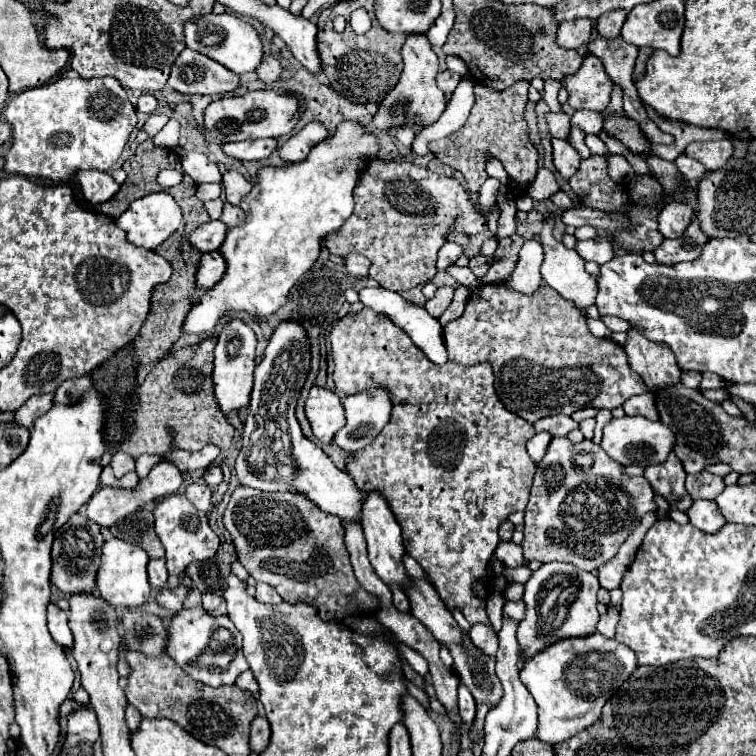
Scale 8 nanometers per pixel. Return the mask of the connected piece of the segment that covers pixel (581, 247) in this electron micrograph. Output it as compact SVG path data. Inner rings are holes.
M602 238L578 242L578 244L576 244L576 252L578 252L584 260L594 260L596 264L606 264L608 260L614 258L612 242L602 240Z

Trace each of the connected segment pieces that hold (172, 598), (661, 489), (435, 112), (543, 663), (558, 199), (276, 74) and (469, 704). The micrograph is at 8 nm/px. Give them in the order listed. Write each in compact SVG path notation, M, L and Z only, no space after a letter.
M166 586L166 588L160 588L158 592L158 604L172 610L172 612L180 612L184 608L184 598L188 594L188 588L186 586Z
M670 454L664 464L646 468L644 476L654 492L668 502L670 510L686 512L692 506L692 496L684 488L686 470L682 468L682 462L676 458L676 454Z
M426 34L422 36L408 36L402 46L402 60L404 72L396 84L396 88L382 100L378 114L374 116L374 124L380 130L394 130L402 124L424 124L430 126L434 120L440 118L444 112L444 92L436 86L436 72L438 60L430 48L430 40Z
M598 632L586 638L560 640L536 654L520 672L522 684L526 684L538 704L536 738L554 746L598 722L604 702L616 692L616 684L628 680L636 666L636 654L628 646L618 644L612 638L604 638Z
M558 192L558 194L554 194L552 198L550 198L560 210L574 210L576 206L574 206L574 200L566 194L566 192Z
M264 56L264 60L262 60L262 64L258 66L256 74L258 74L258 78L264 80L264 82L276 82L276 80L280 78L280 70L282 70L282 66L280 66L280 62L278 62L276 58Z
M460 684L460 688L458 688L458 708L460 708L462 722L470 726L476 718L476 704L474 704L472 694L466 690L464 684Z

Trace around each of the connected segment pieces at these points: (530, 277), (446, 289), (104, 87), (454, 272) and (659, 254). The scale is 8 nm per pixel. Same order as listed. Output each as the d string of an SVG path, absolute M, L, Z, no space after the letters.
M538 240L524 242L520 250L520 260L510 274L506 286L514 288L516 292L522 294L532 294L542 286L542 276L540 276L540 264L544 260L544 248Z
M442 286L442 288L438 288L436 296L434 296L432 300L428 300L426 306L424 306L424 308L428 310L428 314L434 316L434 318L440 318L440 316L444 314L444 310L450 306L454 291L455 288L450 288L450 286Z
M58 78L46 86L30 88L14 96L4 108L4 118L12 124L12 148L6 154L4 170L26 178L46 178L68 184L80 170L110 170L122 154L130 132L136 128L136 108L116 78Z
M452 264L450 268L446 268L446 272L448 272L460 286L466 286L466 288L470 288L470 290L474 290L474 288L478 288L478 286L482 284L480 278L476 278L470 268L460 268L460 266Z
M694 216L690 226L686 228L686 232L680 238L664 240L654 250L656 262L658 264L668 264L668 266L678 264L678 262L692 262L692 260L696 260L702 254L702 248L704 248L704 244L708 240L710 238L706 238L702 228L698 228L698 218Z

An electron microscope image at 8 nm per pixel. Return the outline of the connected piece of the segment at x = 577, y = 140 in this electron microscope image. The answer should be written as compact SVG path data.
M572 126L568 142L576 146L576 150L580 152L580 156L582 156L582 158L586 158L586 156L592 156L592 154L590 154L590 148L584 144L584 132L582 132L578 126Z

